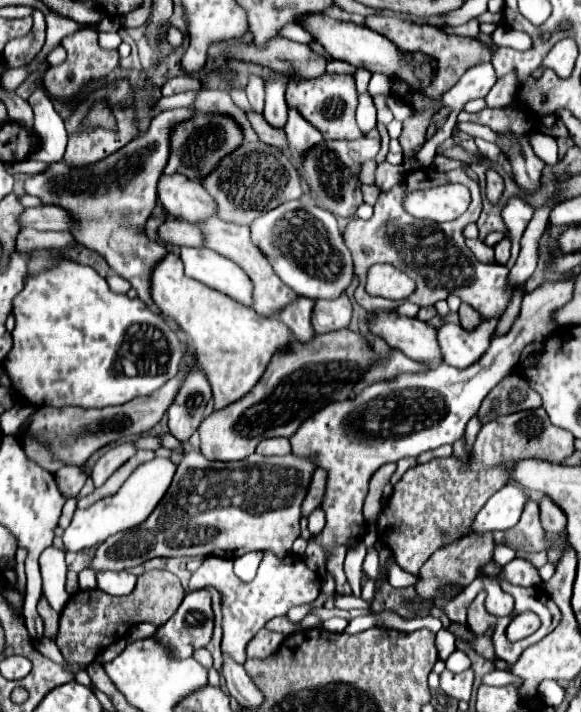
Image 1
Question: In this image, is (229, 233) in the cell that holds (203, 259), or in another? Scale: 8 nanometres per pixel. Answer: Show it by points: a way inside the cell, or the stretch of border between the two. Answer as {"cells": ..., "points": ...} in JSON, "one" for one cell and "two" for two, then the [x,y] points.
{"cells":"two","points":[[202,245],[209,250],[214,250],[217,254],[226,256],[245,271],[245,274],[249,276],[253,283],[252,307]]}

